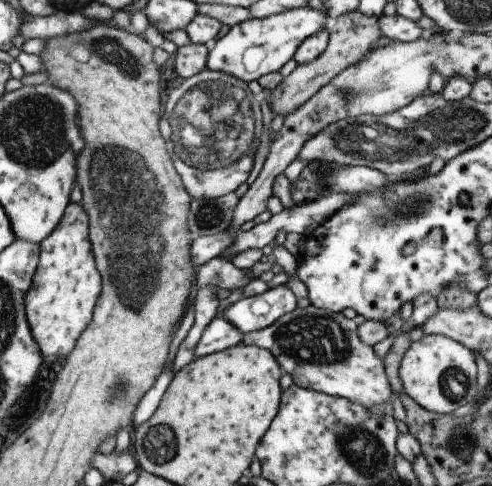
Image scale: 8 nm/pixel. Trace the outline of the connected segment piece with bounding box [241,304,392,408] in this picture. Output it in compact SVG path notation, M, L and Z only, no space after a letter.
M309 304L304 308L295 307L291 312L280 316L265 328L243 334L241 343L244 345L255 345L256 347L269 351L276 358L281 370L292 378L292 383L304 389L331 395L334 397L345 397L349 402L364 406L384 406L384 402L390 397L392 390L382 363L373 354L373 349L363 344L358 339L356 325L352 319L347 319L341 313L318 309Z

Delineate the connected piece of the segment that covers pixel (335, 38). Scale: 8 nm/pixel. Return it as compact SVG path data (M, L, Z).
M357 10L329 20L325 26L328 31L325 50L316 59L298 64L271 90L268 106L272 114L281 114L283 117L291 114L303 103L309 102L312 96L338 72L350 64L355 64L363 55L366 55L366 52L372 51L372 48L384 42L376 18L365 16Z

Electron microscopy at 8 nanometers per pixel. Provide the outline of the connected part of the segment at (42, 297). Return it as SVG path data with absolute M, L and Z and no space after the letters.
M70 200L64 208L57 226L38 245L37 268L24 296L24 311L27 324L33 332L32 336L37 340L37 346L41 348L40 353L45 366L47 362L53 362L55 358L59 360L60 364L65 358L65 354L74 347L79 334L89 324L94 304L100 293L100 274L97 272L91 252L88 237L88 216L81 204Z

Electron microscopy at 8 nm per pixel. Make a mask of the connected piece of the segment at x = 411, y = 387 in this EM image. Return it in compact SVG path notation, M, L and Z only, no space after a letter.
M423 335L412 342L400 360L398 375L403 392L426 411L451 415L475 396L475 360L472 352L443 335Z

